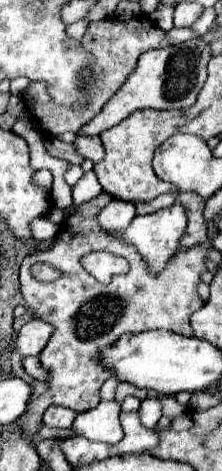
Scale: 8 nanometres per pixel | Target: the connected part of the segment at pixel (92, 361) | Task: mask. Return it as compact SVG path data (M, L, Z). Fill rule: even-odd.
M73 216L69 218L59 234L57 234L57 240L55 244L45 250L45 252L35 252L35 254L29 254L23 264L21 264L21 292L23 292L23 298L27 302L27 308L29 312L33 314L33 318L39 318L43 322L49 322L55 330L47 342L47 346L43 348L43 352L39 354L39 360L43 364L43 368L47 368L51 372L51 380L49 380L49 390L41 396L41 398L31 398L29 402L29 408L27 412L17 420L17 426L19 430L27 432L29 438L33 438L39 430L39 424L41 424L41 416L45 412L47 406L51 404L59 404L59 406L67 406L67 408L73 408L77 412L87 412L91 408L95 408L101 398L99 398L99 390L103 386L103 382L107 378L111 378L111 370L99 370L99 352L107 346L111 346L113 342L119 340L119 336L123 334L139 334L139 332L145 332L145 330L157 330L157 328L165 328L165 330L171 330L175 334L181 334L181 336L193 336L193 330L191 330L191 324L189 324L189 316L199 310L203 306L203 300L197 296L197 284L201 282L199 276L201 272L205 270L205 248L203 246L197 246L197 248L187 248L187 250L179 250L179 254L175 254L175 258L169 262L167 270L163 270L159 276L151 276L147 272L147 264L143 262L143 258L139 258L139 252L135 250L135 246L131 244L125 244L125 242L119 242L117 238L113 238L111 234L107 234L99 224L97 224L97 218L81 218L81 216ZM93 250L105 250L105 252L111 252L111 254L117 254L117 256L123 256L129 260L131 264L131 270L127 276L117 276L113 278L111 284L101 284L97 282L83 266L81 266L81 258ZM37 262L43 262L43 264L49 264L57 270L61 270L65 276L53 280L53 282L39 282L33 278L31 274L31 266L37 264Z

